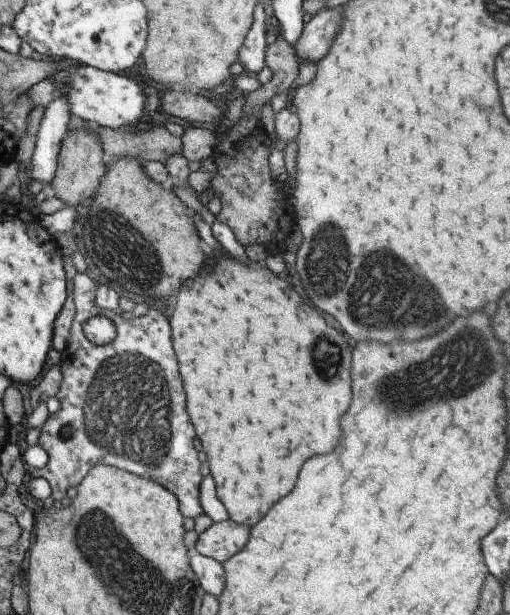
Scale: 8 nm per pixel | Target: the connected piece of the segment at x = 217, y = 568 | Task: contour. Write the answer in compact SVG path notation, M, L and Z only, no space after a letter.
M194 548L188 549L187 554L190 567L198 578L199 586L204 589L204 593L218 597L224 585L221 563L208 556L201 556Z

